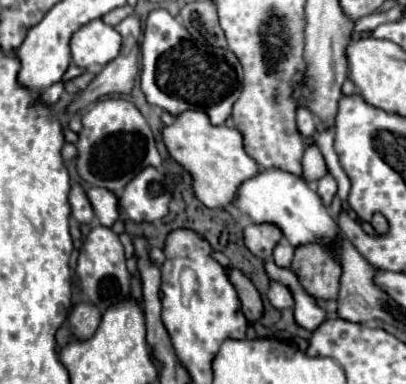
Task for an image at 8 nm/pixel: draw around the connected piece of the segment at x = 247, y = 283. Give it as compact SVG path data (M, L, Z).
M225 268L225 270L227 270L227 276L229 276L231 284L237 290L237 296L239 296L241 310L243 310L245 318L249 322L257 322L261 318L261 312L263 312L263 302L261 302L259 292L251 284L251 280L247 276L243 276L237 268Z

